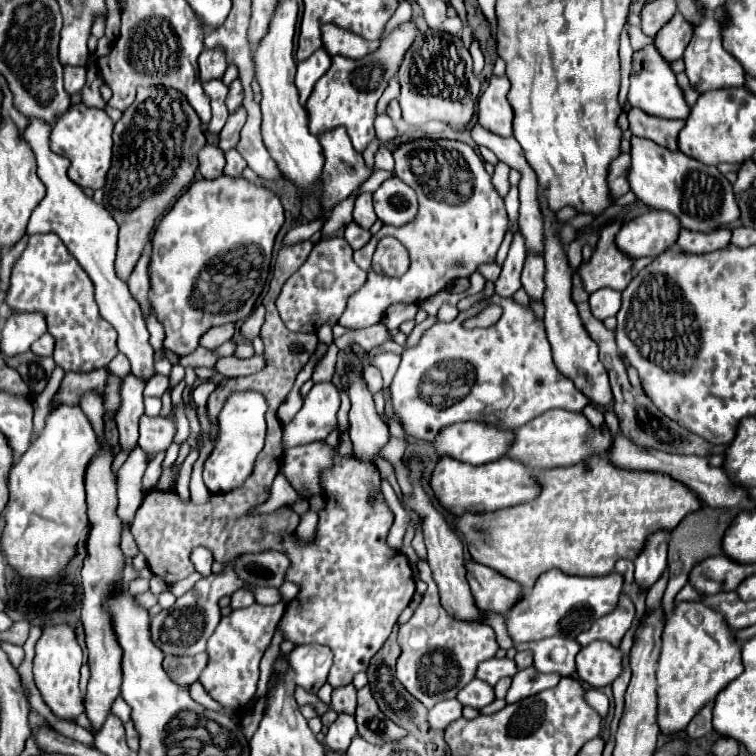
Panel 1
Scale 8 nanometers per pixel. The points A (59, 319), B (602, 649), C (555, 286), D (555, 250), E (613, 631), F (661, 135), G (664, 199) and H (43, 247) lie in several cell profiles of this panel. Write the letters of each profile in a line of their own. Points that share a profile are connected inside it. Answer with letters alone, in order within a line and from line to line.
A H
B
C D
E
F
G

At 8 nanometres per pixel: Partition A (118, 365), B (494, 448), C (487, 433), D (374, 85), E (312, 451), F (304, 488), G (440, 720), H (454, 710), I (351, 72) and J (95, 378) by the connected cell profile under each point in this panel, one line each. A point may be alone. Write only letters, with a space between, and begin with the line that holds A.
A
B C
D I
E F
G H
J

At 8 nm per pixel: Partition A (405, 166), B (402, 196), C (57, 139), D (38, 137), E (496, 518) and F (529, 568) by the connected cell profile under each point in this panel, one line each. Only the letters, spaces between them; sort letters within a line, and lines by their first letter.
A
B
C
D
E F

